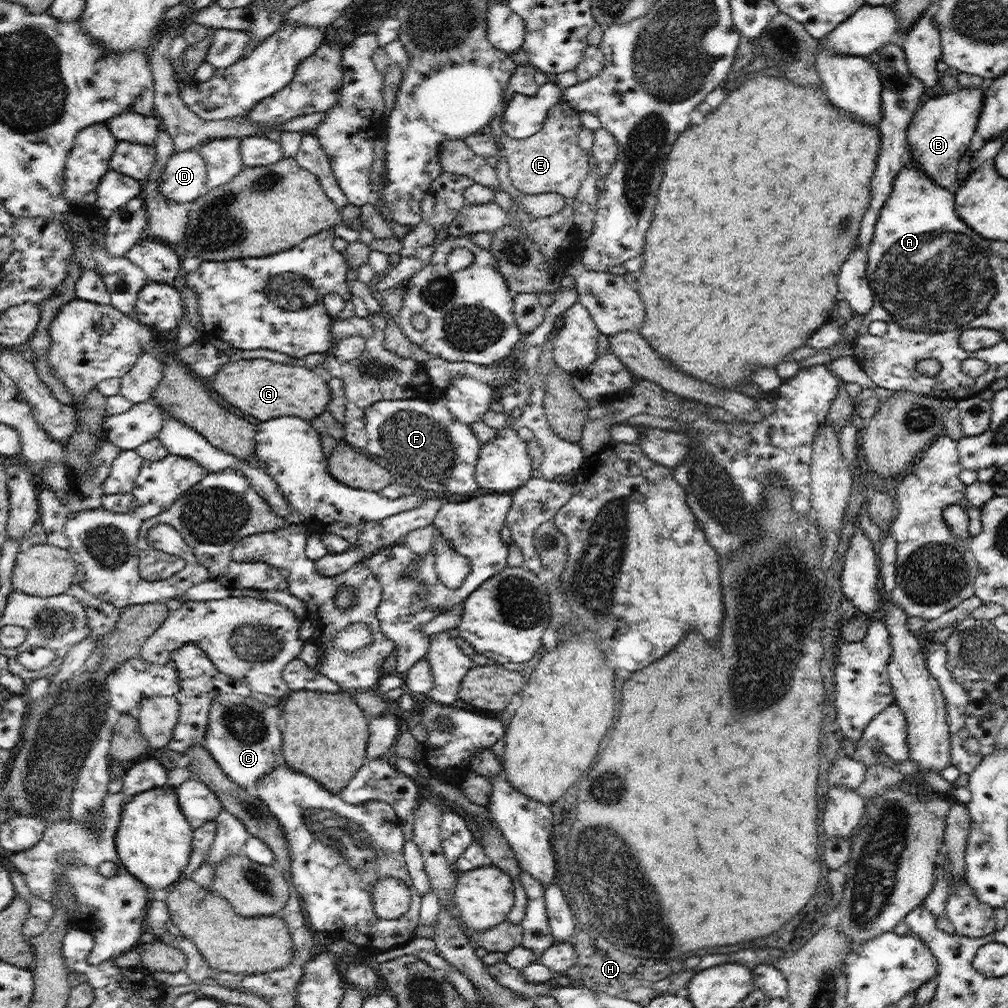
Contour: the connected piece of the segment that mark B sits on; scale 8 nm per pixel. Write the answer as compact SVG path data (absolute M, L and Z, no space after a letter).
M985 85L980 88L958 88L944 96L930 98L916 109L907 128L907 141L914 161L932 180L941 187L950 188L957 184L958 162L966 150L977 144L977 120L984 104Z

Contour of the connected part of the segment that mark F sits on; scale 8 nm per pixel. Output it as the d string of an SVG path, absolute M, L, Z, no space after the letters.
M406 399L406 400L380 400L371 404L365 412L365 430L366 436L368 436L368 445L366 450L374 456L384 458L388 463L392 464L396 470L396 476L406 476L412 485L424 495L430 494L434 497L446 496L466 496L482 493L482 489L478 486L478 481L475 477L476 461L478 461L478 455L480 455L480 449L482 444L478 441L478 438L472 432L468 423L460 422L453 414L448 410L448 407L444 405L443 401L431 400L431 399Z

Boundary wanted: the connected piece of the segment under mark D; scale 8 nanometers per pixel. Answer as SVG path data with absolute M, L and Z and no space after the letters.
M192 149L174 151L161 172L160 192L170 200L190 204L207 192L205 160Z

